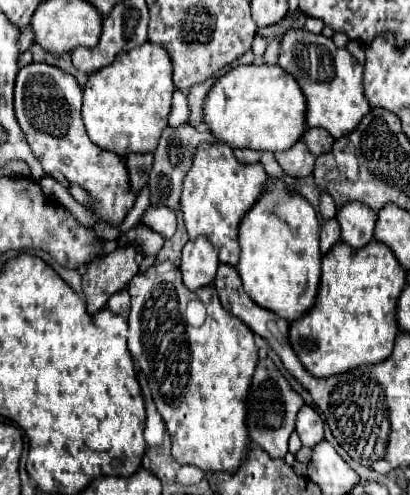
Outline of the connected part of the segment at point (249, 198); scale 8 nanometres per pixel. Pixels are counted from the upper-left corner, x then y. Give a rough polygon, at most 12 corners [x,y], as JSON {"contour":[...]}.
{"contour":[[201,143],[181,195],[189,239],[237,265],[237,225],[267,173]]}

